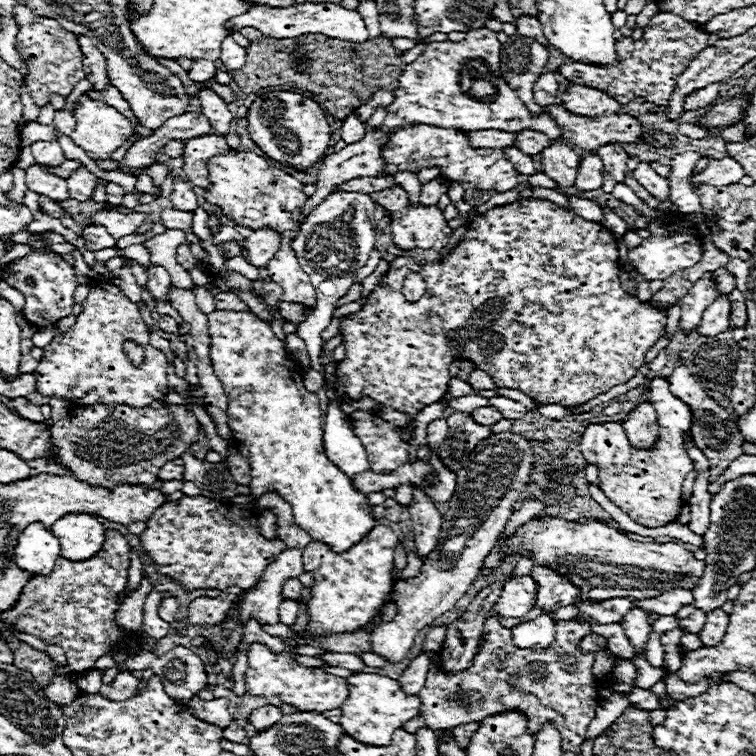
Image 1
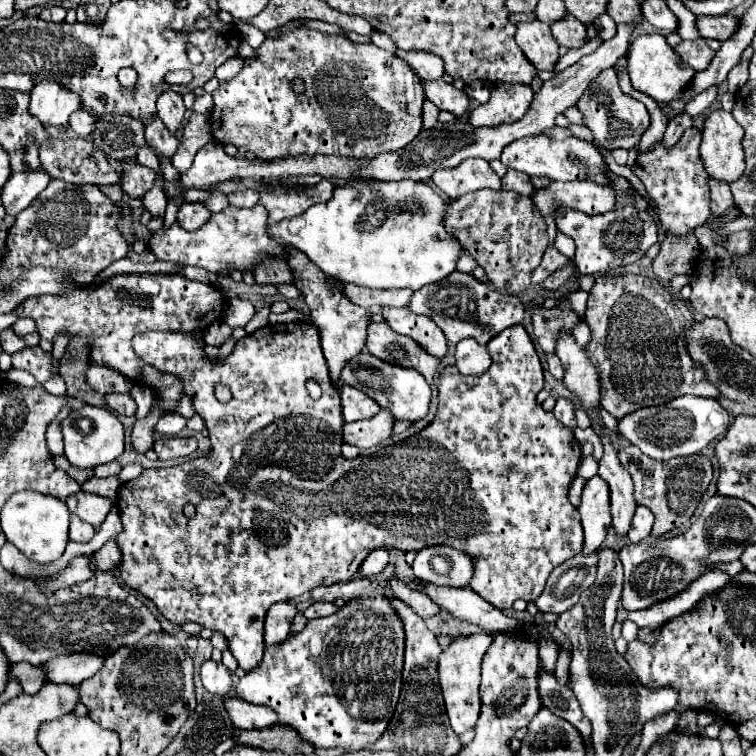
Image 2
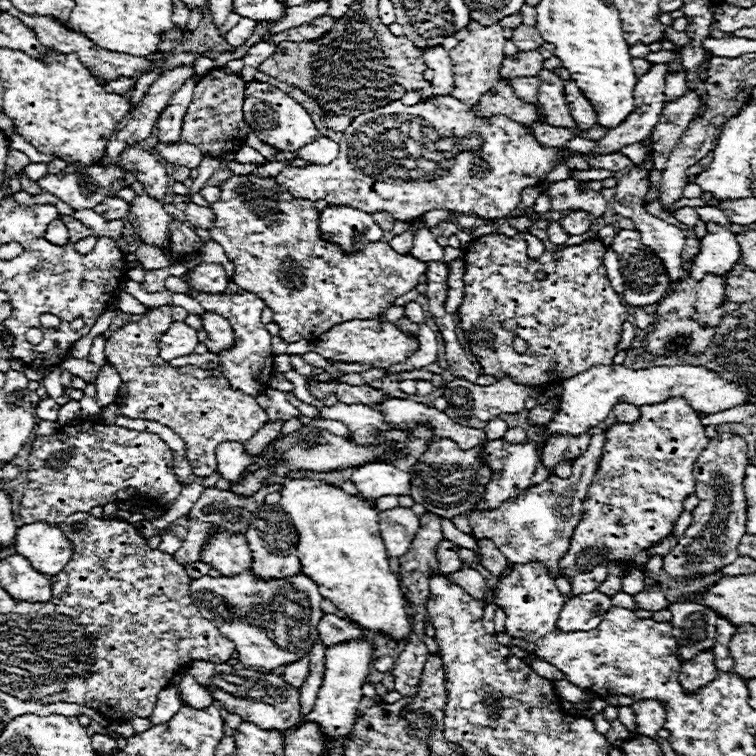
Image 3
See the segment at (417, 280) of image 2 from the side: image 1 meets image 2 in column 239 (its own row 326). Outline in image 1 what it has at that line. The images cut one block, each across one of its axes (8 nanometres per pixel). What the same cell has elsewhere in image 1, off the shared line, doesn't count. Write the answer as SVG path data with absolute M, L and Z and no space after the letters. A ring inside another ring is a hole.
M216 310L208 314L208 334L212 368L228 396L228 424L232 432L236 432L234 446L250 462L252 494L242 495L238 502L252 505L264 492L276 492L292 506L294 522L306 530L312 540L320 540L336 554L356 546L374 528L374 506L368 504L366 494L358 492L352 480L328 460L322 442L322 410L318 406L318 396L308 392L302 384L302 366L288 358L286 348L274 336L272 328L252 312Z

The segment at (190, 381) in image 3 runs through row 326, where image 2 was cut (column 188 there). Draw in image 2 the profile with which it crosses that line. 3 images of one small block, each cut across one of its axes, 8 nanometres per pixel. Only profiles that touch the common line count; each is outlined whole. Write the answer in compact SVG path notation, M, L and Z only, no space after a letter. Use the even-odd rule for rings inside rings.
M192 112L188 124L184 127L183 136L178 142L178 150L172 156L172 166L178 172L186 172L192 166L194 154L211 139L211 124L208 116Z

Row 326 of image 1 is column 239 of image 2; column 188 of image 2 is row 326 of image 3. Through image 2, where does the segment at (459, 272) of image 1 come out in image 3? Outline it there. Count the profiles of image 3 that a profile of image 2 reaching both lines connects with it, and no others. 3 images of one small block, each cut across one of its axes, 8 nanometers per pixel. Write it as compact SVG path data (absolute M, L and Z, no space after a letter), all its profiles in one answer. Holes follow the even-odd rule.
M534 220L530 226L530 234L544 240L544 254L538 260L530 260L524 248L524 232L508 238L504 234L488 234L472 240L464 248L464 300L458 308L458 322L470 342L470 350L480 362L486 376L494 378L512 378L516 384L548 388L554 382L562 382L570 376L576 376L592 366L610 366L614 356L618 354L622 324L628 318L626 306L620 296L612 290L606 268L604 268L604 252L606 246L600 240L588 240L578 246L556 246L548 238L548 220ZM544 270L546 280L536 280L536 272ZM512 318L512 328L506 328L506 320ZM350 320L344 324L336 324L336 328L324 332L320 340L314 340L314 352L326 360L356 362L376 368L390 368L392 364L402 362L402 358L412 356L418 348L420 348L418 338L406 336L392 322L382 320ZM514 338L522 338L526 342L526 352L518 354L512 348ZM558 376L558 380L552 378Z

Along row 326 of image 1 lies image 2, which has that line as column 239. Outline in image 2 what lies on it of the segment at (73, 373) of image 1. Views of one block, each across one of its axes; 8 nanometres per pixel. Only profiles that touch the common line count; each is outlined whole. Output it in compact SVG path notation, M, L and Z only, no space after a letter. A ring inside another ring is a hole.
M300 26L292 32L282 32L276 38L266 38L264 44L256 50L256 56L252 60L244 62L244 68L240 74L236 74L232 80L220 82L220 86L212 92L214 108L210 112L210 124L212 124L212 136L222 144L234 144L236 148L250 150L258 160L276 160L276 158L288 158L288 156L344 156L344 158L374 158L382 152L394 152L404 148L408 142L412 142L418 132L422 130L422 104L424 104L424 90L420 86L420 76L414 74L414 70L396 54L390 54L386 50L380 50L374 44L354 44L346 36L340 34L326 34L318 30L310 30L306 26ZM294 78L302 78L306 82L304 94L294 94L290 82Z

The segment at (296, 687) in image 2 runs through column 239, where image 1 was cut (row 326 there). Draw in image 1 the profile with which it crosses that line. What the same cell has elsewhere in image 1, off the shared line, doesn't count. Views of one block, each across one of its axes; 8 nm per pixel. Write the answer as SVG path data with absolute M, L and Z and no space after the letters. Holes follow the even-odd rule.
M704 274L694 286L692 290L682 296L678 300L678 304L682 306L682 316L680 316L680 326L688 332L692 328L696 328L700 324L702 312L708 304L712 304L712 300L718 296L720 292L716 290L710 274Z

